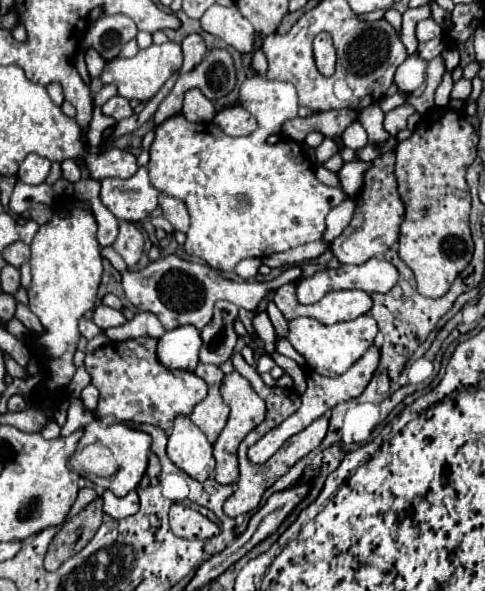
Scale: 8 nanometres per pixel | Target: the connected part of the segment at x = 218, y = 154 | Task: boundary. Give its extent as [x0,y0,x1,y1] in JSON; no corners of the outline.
[149,78,345,272]

